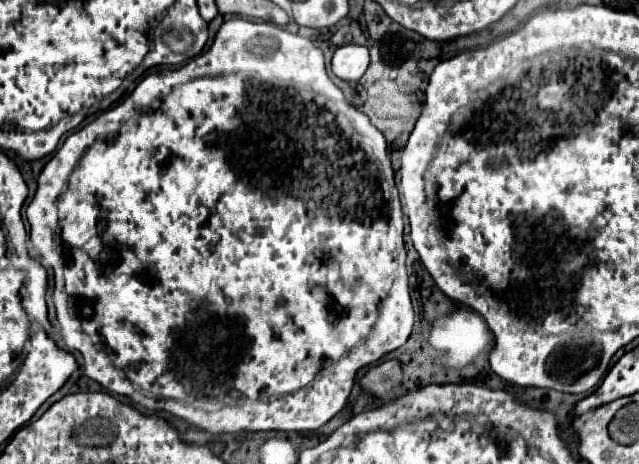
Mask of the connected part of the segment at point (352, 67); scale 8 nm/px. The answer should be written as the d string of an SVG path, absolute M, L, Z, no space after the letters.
M343 44L335 50L331 68L341 80L359 80L369 66L369 50L359 44Z

